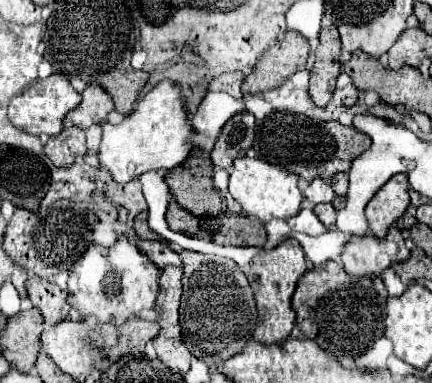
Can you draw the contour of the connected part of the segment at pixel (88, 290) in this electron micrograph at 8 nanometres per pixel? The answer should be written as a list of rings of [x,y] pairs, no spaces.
[[[121,238],[111,248],[91,246],[69,270],[67,302],[73,308],[71,307],[65,320],[83,322],[91,330],[94,330],[94,325],[98,322],[123,324],[129,318],[139,316],[141,310],[155,306],[155,298],[159,292],[157,280],[159,268],[137,246],[129,244],[129,240]]]

